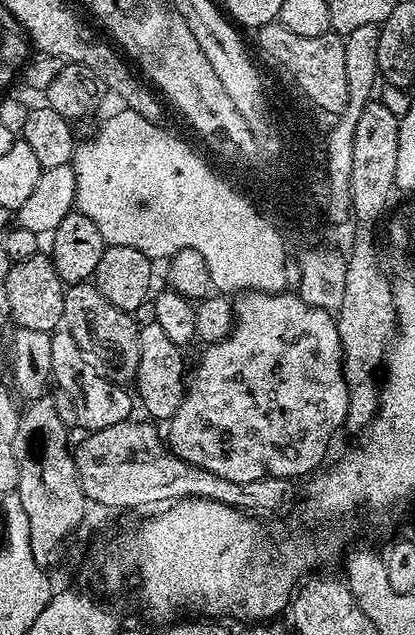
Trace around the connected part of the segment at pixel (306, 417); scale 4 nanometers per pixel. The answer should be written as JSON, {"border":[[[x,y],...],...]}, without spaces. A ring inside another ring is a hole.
{"border":[[[241,291],[235,296],[232,313],[234,322],[229,334],[216,343],[207,344],[203,348],[205,351],[201,353],[200,360],[196,363],[196,368],[193,371],[191,368],[187,376],[182,401],[166,423],[168,448],[182,461],[206,469],[210,473],[218,473],[218,477],[226,477],[226,481],[245,483],[258,481],[262,477],[282,477],[296,481],[299,480],[299,475],[311,476],[321,466],[319,463],[327,457],[332,434],[339,427],[343,428],[348,418],[348,386],[344,380],[344,354],[339,343],[338,325],[333,312],[307,304],[296,293],[268,294],[264,291]]]}

